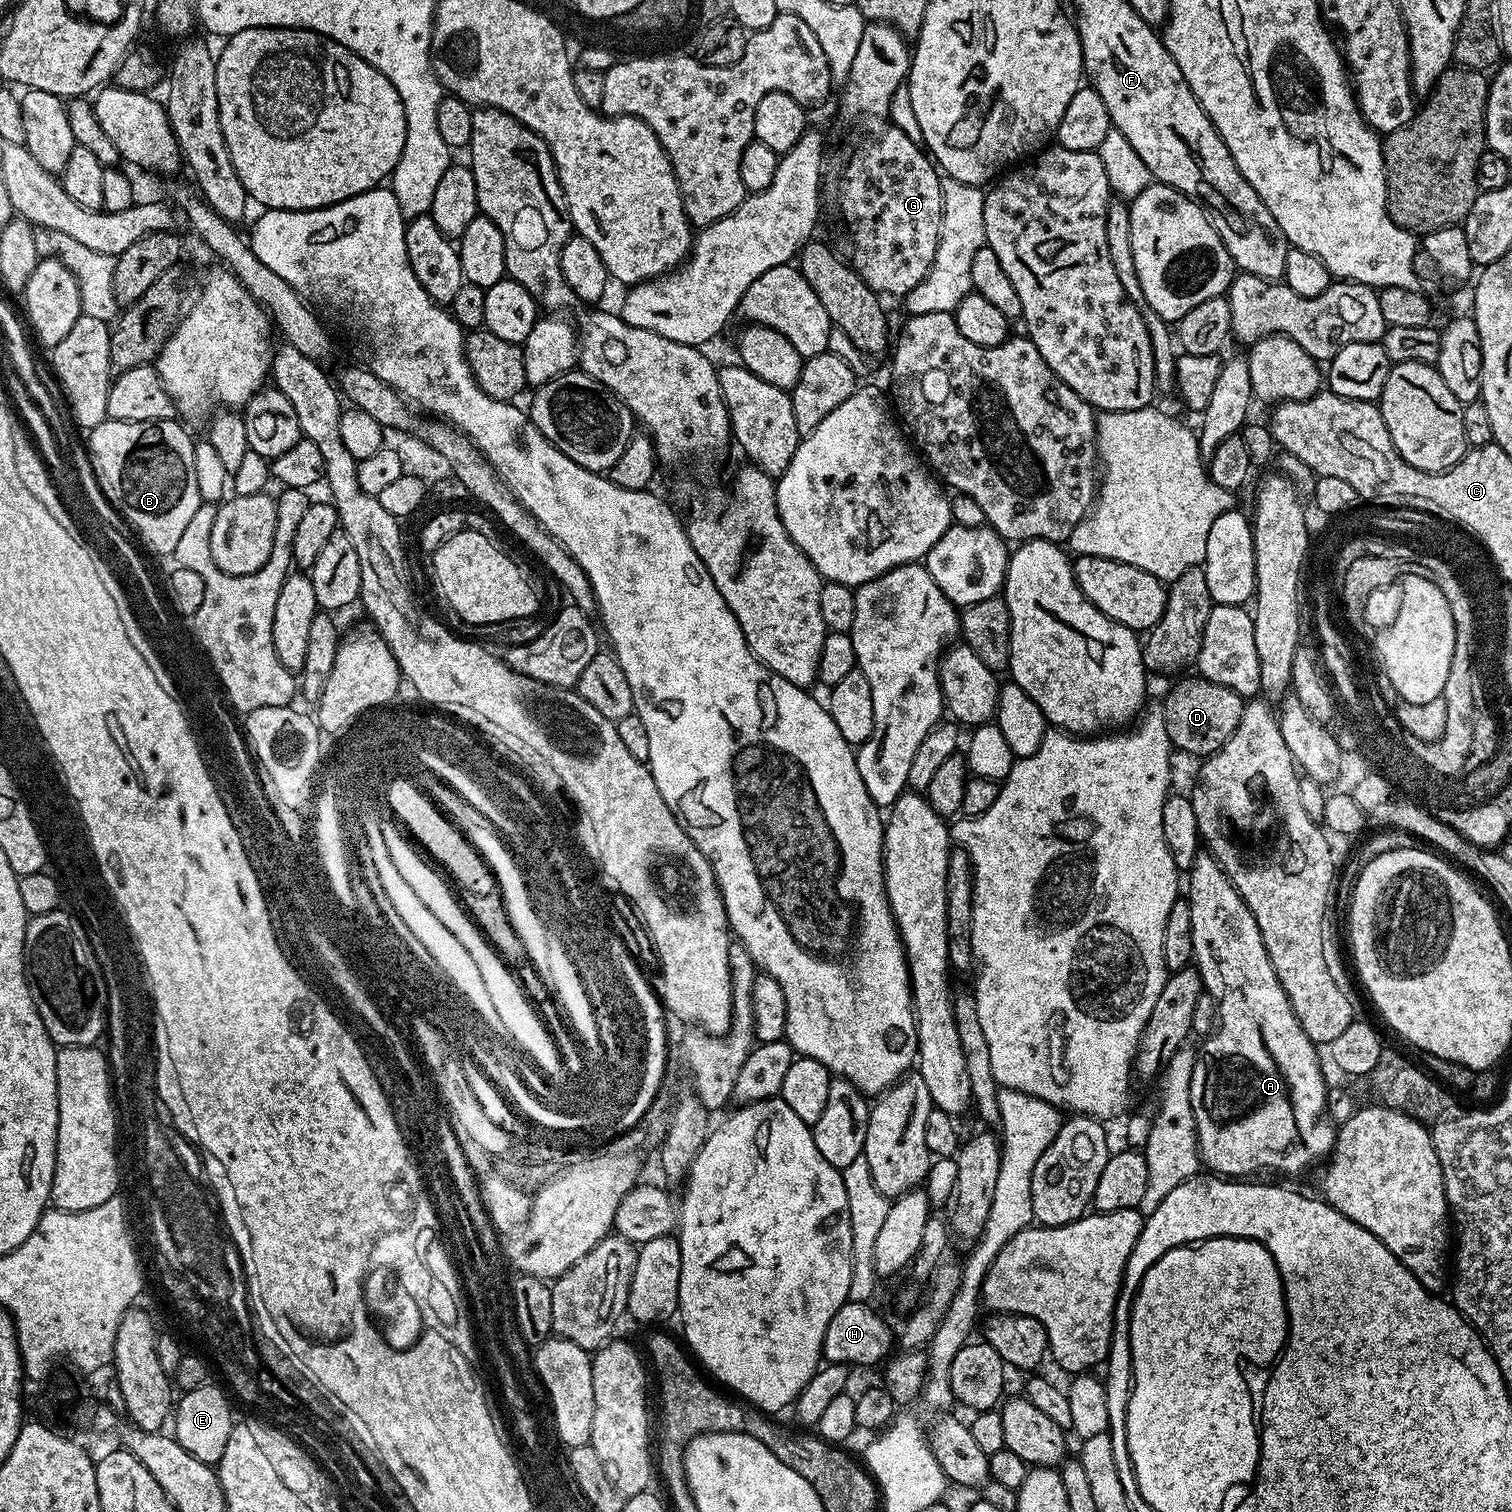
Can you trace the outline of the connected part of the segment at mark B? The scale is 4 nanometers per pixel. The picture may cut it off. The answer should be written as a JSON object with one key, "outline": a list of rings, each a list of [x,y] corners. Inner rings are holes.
{"outline":[[[106,419],[87,433],[86,447],[91,459],[97,484],[109,503],[140,535],[140,540],[152,552],[171,557],[182,534],[193,527],[196,515],[202,508],[198,483],[194,472],[194,437],[179,424],[179,419],[151,420],[150,422],[122,422]]]}

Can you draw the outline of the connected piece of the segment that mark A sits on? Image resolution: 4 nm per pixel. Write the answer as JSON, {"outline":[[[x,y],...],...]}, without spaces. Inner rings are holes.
{"outline":[[[1201,854],[1194,858],[1190,871],[1187,873],[1188,876],[1188,893],[1186,893],[1186,899],[1188,905],[1190,906],[1190,926],[1194,930],[1194,967],[1200,974],[1200,981],[1204,984],[1204,992],[1211,996],[1216,1005],[1216,1015],[1218,1019],[1215,1021],[1214,1027],[1210,1035],[1203,1041],[1204,1044],[1200,1048],[1200,1053],[1197,1054],[1196,1060],[1191,1061],[1192,1065],[1192,1077],[1190,1078],[1190,1106],[1194,1110],[1194,1122],[1196,1123],[1196,1141],[1200,1147],[1200,1159],[1202,1161],[1203,1167],[1205,1169],[1211,1170],[1213,1173],[1219,1174],[1224,1178],[1248,1178],[1251,1172],[1281,1172],[1284,1176],[1296,1176],[1299,1172],[1304,1172],[1308,1167],[1311,1166],[1315,1160],[1323,1161],[1325,1157],[1331,1153],[1332,1143],[1336,1141],[1337,1129],[1334,1127],[1331,1120],[1328,1119],[1326,1112],[1326,1087],[1324,1088],[1324,1076],[1320,1073],[1320,1060],[1316,1057],[1316,1052],[1318,1052],[1317,1045],[1313,1044],[1312,1039],[1306,1034],[1306,1030],[1302,1030],[1302,1026],[1298,1022],[1298,1018],[1294,1014],[1294,1010],[1290,1006],[1290,1002],[1286,998],[1286,990],[1282,990],[1282,986],[1278,982],[1278,974],[1274,970],[1274,966],[1270,962],[1268,957],[1268,951],[1266,946],[1262,942],[1262,934],[1258,930],[1258,922],[1254,918],[1254,914],[1250,914],[1250,910],[1246,906],[1246,902],[1238,894],[1238,890],[1230,882],[1230,878],[1224,872],[1224,867],[1219,864],[1218,861],[1211,856],[1211,854]]]}

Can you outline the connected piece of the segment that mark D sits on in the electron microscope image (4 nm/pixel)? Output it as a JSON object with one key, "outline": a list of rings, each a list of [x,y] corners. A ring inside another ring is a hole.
{"outline":[[[1200,674],[1180,680],[1164,696],[1162,711],[1166,734],[1172,740],[1173,749],[1189,752],[1192,756],[1207,758],[1217,752],[1234,734],[1242,718],[1245,697],[1239,696],[1232,689],[1205,680]]]}

